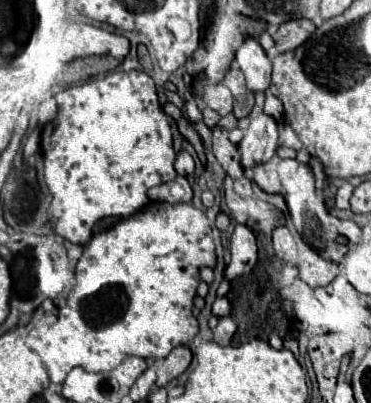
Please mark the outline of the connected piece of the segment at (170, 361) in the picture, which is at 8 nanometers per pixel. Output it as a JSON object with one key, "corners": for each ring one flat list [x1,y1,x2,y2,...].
{"corners":[[178,346,174,348,158,366,158,380,156,386,166,386,170,380,178,378,188,370,192,362,192,350,188,346]]}

